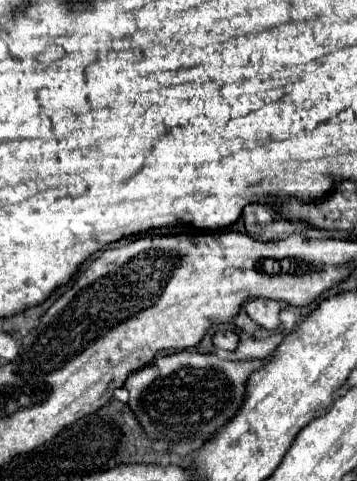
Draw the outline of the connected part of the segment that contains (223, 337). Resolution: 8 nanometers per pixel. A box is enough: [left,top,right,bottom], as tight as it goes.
[214,331,238,351]

